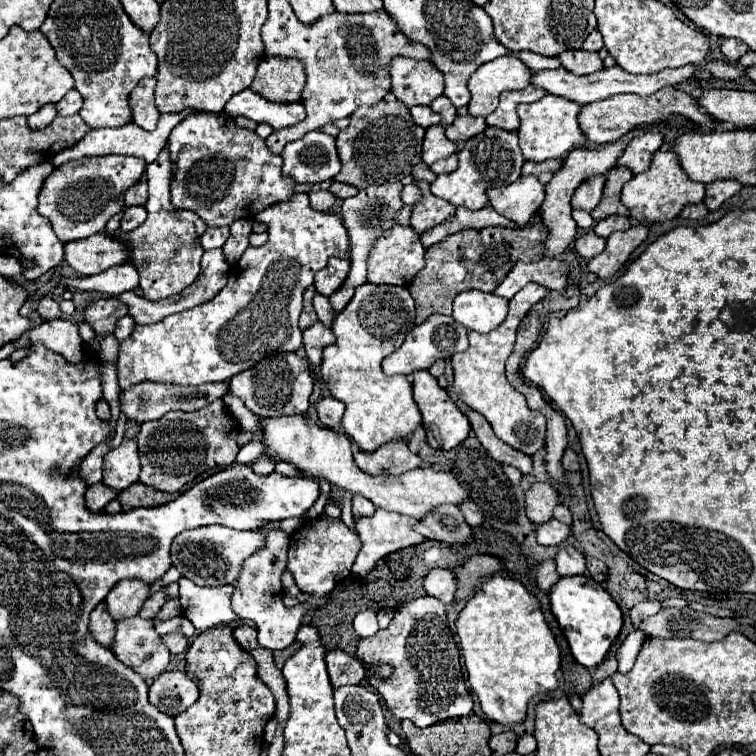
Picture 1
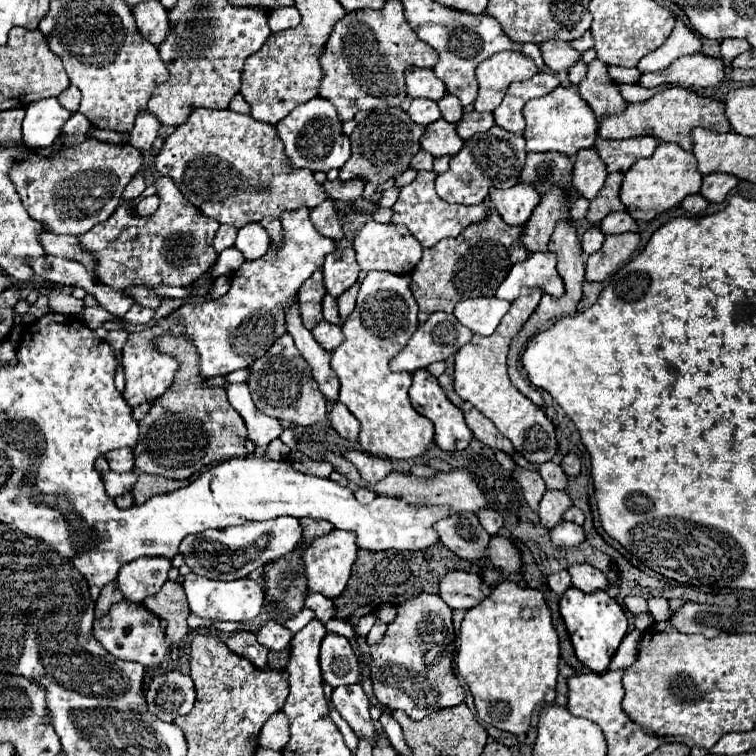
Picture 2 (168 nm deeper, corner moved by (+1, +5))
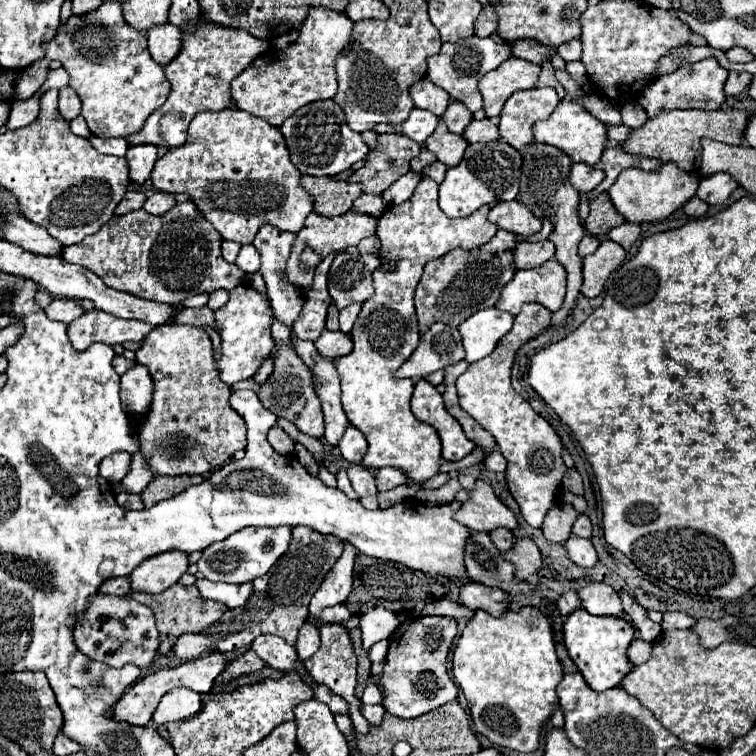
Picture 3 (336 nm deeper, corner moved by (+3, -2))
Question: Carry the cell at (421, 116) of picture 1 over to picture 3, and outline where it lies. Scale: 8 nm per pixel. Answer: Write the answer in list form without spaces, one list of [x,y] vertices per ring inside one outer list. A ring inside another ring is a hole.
[[[414,108],[408,116],[408,120],[402,124],[402,132],[406,136],[410,136],[412,140],[416,140],[418,144],[424,144],[426,138],[434,132],[434,128],[438,126],[440,118],[434,116],[432,112],[428,110],[418,110]]]

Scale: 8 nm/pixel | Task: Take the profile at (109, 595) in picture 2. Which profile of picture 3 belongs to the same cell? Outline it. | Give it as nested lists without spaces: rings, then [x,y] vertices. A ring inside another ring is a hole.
[[[120,576],[120,578],[114,578],[114,580],[106,580],[102,586],[100,586],[100,590],[98,590],[100,594],[104,594],[104,596],[126,596],[128,592],[130,592],[130,584],[128,584],[128,578],[124,576]]]

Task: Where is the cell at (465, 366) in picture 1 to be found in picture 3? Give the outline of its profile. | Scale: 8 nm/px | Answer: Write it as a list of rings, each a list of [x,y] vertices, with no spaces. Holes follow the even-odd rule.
[[[532,302],[524,304],[520,314],[514,318],[512,330],[504,336],[504,340],[500,340],[500,344],[496,344],[494,352],[482,360],[472,362],[468,370],[456,380],[460,406],[496,438],[500,452],[508,460],[506,482],[510,494],[518,502],[524,520],[534,528],[542,526],[546,512],[556,504],[558,500],[556,492],[560,490],[560,480],[566,472],[566,464],[562,460],[560,436],[512,388],[510,370],[518,348],[536,334],[544,332],[548,328],[548,320],[550,320],[550,310],[546,310],[542,304],[532,304]]]

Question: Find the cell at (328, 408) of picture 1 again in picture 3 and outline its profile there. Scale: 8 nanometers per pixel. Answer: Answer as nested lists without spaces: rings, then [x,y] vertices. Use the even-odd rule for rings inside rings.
[[[350,424],[350,426],[344,430],[344,436],[340,438],[338,448],[340,448],[340,452],[342,452],[342,456],[344,456],[346,460],[358,464],[358,462],[364,458],[364,452],[366,452],[368,444],[366,444],[364,434]]]

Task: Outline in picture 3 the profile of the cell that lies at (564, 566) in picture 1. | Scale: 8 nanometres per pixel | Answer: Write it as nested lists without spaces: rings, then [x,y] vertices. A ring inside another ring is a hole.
[[[588,582],[578,590],[582,608],[596,616],[622,616],[618,592],[604,582]]]

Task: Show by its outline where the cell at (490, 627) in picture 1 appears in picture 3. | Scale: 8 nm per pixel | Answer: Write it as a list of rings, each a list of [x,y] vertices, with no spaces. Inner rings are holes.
[[[524,606],[520,610],[508,608],[498,618],[490,616],[484,610],[476,610],[472,620],[468,620],[460,636],[460,642],[454,650],[452,674],[468,700],[476,732],[484,734],[496,746],[512,748],[518,752],[534,752],[538,748],[540,728],[558,706],[556,686],[564,676],[562,664],[556,656],[550,622],[540,608],[534,606]]]

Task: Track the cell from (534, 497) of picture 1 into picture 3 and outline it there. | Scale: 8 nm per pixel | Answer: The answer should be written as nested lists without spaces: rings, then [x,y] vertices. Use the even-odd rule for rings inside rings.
[[[556,504],[544,518],[542,532],[550,542],[564,544],[564,540],[570,536],[570,528],[574,520],[578,518],[578,512],[568,504]]]

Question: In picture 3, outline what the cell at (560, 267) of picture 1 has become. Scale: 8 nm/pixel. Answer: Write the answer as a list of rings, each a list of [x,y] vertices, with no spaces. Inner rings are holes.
[[[552,258],[532,270],[516,270],[514,278],[502,288],[498,310],[518,314],[522,304],[538,302],[550,312],[560,310],[566,294],[566,272]]]

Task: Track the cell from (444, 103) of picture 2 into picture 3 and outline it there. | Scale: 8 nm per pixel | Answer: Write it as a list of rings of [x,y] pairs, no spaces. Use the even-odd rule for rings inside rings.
[[[450,102],[442,116],[442,122],[446,122],[448,130],[454,134],[462,134],[464,128],[470,124],[470,120],[472,120],[472,112],[462,102]]]

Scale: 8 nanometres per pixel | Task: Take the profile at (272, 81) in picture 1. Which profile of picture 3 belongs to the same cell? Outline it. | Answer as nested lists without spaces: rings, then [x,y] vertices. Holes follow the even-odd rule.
[[[312,6],[300,28],[296,42],[284,50],[264,52],[258,56],[240,76],[232,80],[232,100],[236,106],[252,116],[260,116],[272,126],[280,126],[288,116],[316,100],[328,100],[336,94],[334,60],[348,44],[352,32],[352,20],[344,12]]]

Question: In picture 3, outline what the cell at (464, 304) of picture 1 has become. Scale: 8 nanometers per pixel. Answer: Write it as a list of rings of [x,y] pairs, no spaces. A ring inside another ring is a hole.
[[[498,308],[474,312],[464,322],[460,322],[458,330],[466,348],[466,362],[476,362],[488,356],[496,348],[498,340],[512,328],[512,322],[514,316]]]

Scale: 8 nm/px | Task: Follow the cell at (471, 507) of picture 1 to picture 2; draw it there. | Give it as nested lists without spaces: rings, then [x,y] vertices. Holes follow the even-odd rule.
[[[484,509],[484,511],[480,511],[476,517],[480,519],[482,527],[484,527],[490,535],[498,535],[498,531],[500,531],[500,529],[502,529],[502,525],[504,525],[502,515],[500,515],[500,513],[496,513],[494,509]]]

